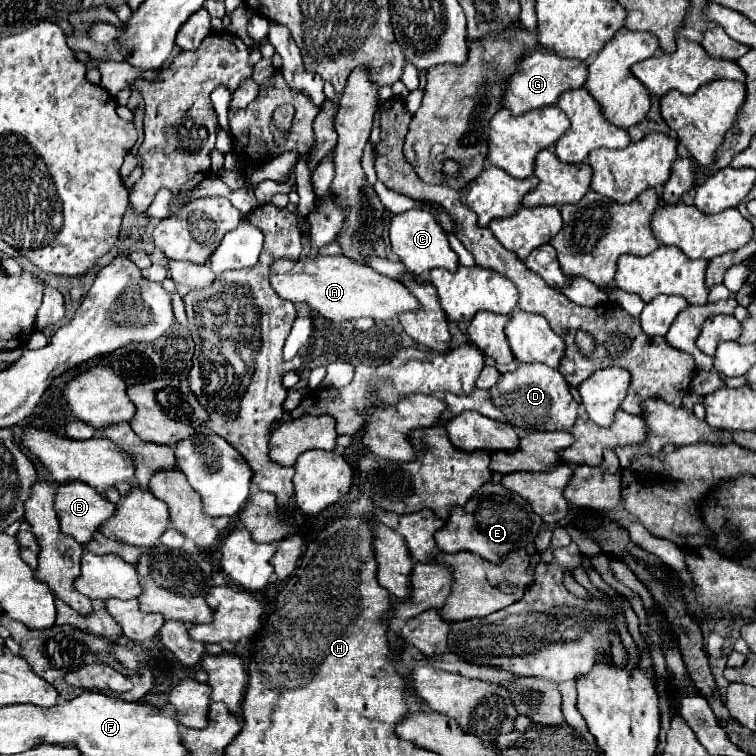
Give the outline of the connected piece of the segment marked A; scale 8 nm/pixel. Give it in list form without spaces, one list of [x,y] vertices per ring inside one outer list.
[[[342,255],[316,257],[316,259],[302,257],[298,261],[280,259],[272,265],[270,283],[282,299],[288,299],[292,303],[306,301],[312,307],[312,311],[316,311],[320,317],[336,323],[360,319],[360,317],[382,321],[382,319],[398,317],[400,313],[420,309],[420,301],[408,291],[404,283],[380,275],[372,267],[350,261]]]

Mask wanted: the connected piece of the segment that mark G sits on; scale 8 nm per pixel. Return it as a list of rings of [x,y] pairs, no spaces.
[[[540,47],[532,51],[526,59],[522,59],[516,75],[510,77],[504,95],[504,107],[510,109],[512,115],[522,115],[532,109],[554,105],[564,91],[582,87],[586,83],[586,77],[588,77],[588,65],[584,61],[560,57],[558,53]]]

